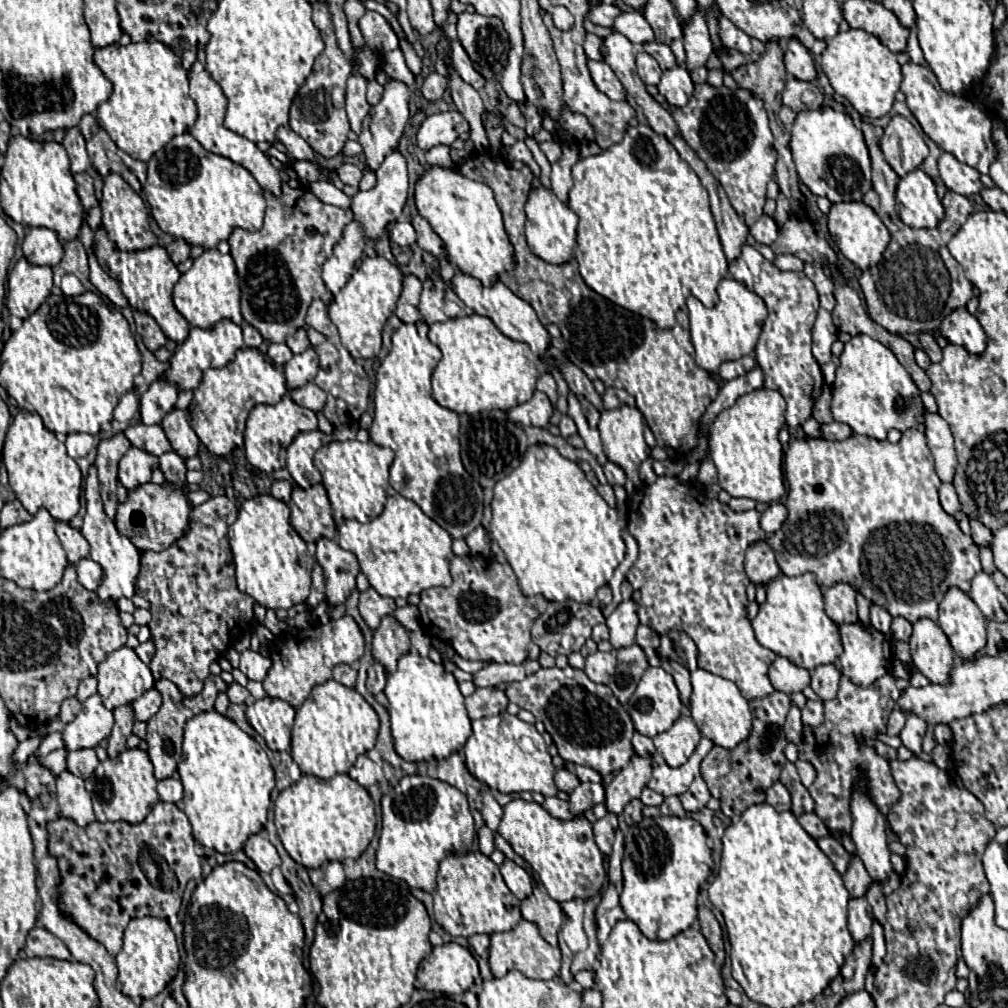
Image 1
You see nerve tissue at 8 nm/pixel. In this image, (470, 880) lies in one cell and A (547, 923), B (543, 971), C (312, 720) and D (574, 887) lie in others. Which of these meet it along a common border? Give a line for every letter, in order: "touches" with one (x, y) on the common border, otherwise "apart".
A: touches (520, 910)
B: touches (506, 931)
C: apart
D: apart

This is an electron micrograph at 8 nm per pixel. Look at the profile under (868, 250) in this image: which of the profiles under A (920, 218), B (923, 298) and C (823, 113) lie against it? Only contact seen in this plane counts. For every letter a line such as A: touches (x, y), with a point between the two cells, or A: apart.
A: apart
B: touches (887, 244)
C: touches (846, 202)

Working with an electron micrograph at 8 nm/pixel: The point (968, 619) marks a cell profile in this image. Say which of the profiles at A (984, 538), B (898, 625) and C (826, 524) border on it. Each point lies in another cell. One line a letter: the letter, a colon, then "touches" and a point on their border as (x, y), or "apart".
A: apart
B: apart
C: touches (943, 598)

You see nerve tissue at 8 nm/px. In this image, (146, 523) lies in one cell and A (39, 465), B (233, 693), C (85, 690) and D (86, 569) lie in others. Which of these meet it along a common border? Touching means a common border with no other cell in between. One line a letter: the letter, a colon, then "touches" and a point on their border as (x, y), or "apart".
A: apart
B: apart
C: apart
D: apart

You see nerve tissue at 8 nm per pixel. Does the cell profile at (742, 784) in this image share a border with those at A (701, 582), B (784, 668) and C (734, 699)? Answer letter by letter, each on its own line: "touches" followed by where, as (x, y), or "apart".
A: touches (762, 697)
B: touches (782, 691)
C: touches (746, 739)

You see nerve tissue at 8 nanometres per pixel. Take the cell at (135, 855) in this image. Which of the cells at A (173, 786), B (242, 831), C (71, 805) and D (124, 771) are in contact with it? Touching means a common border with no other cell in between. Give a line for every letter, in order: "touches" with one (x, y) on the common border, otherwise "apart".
A: touches (168, 801)
B: touches (190, 826)
C: touches (76, 823)
D: touches (127, 822)

